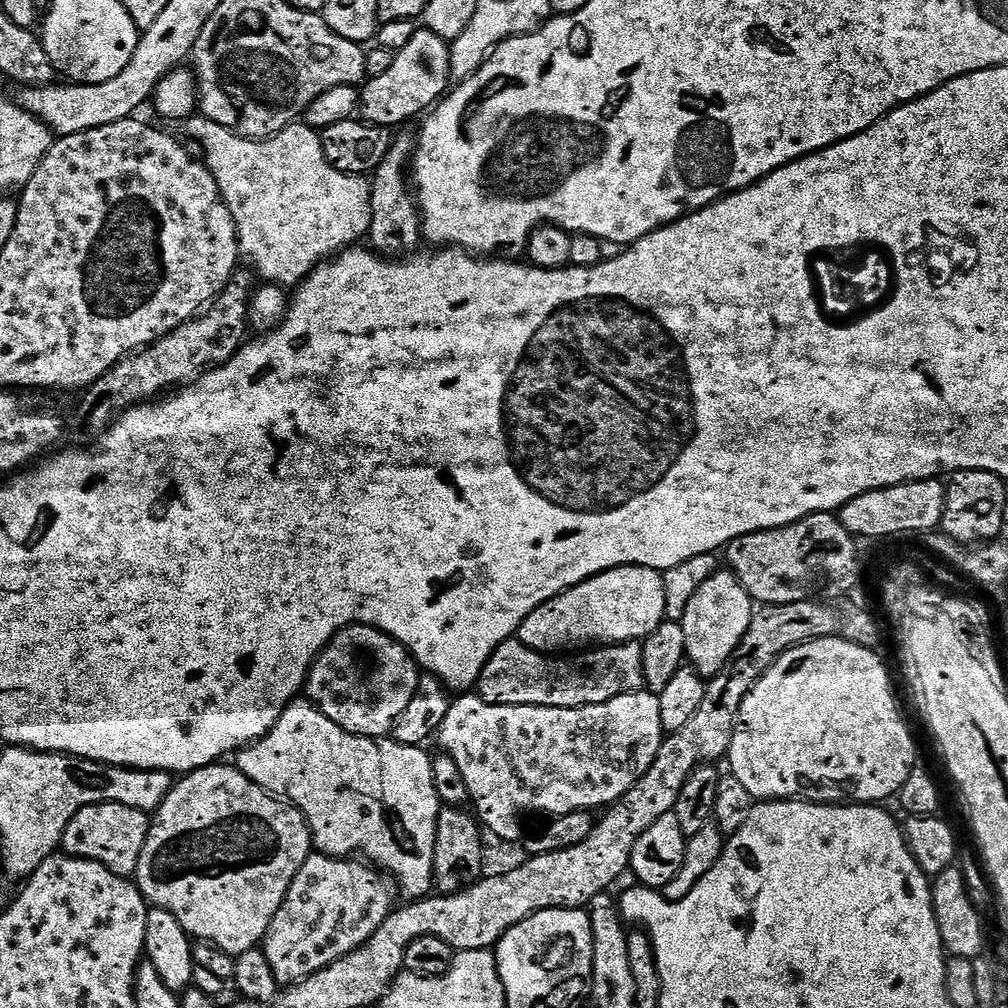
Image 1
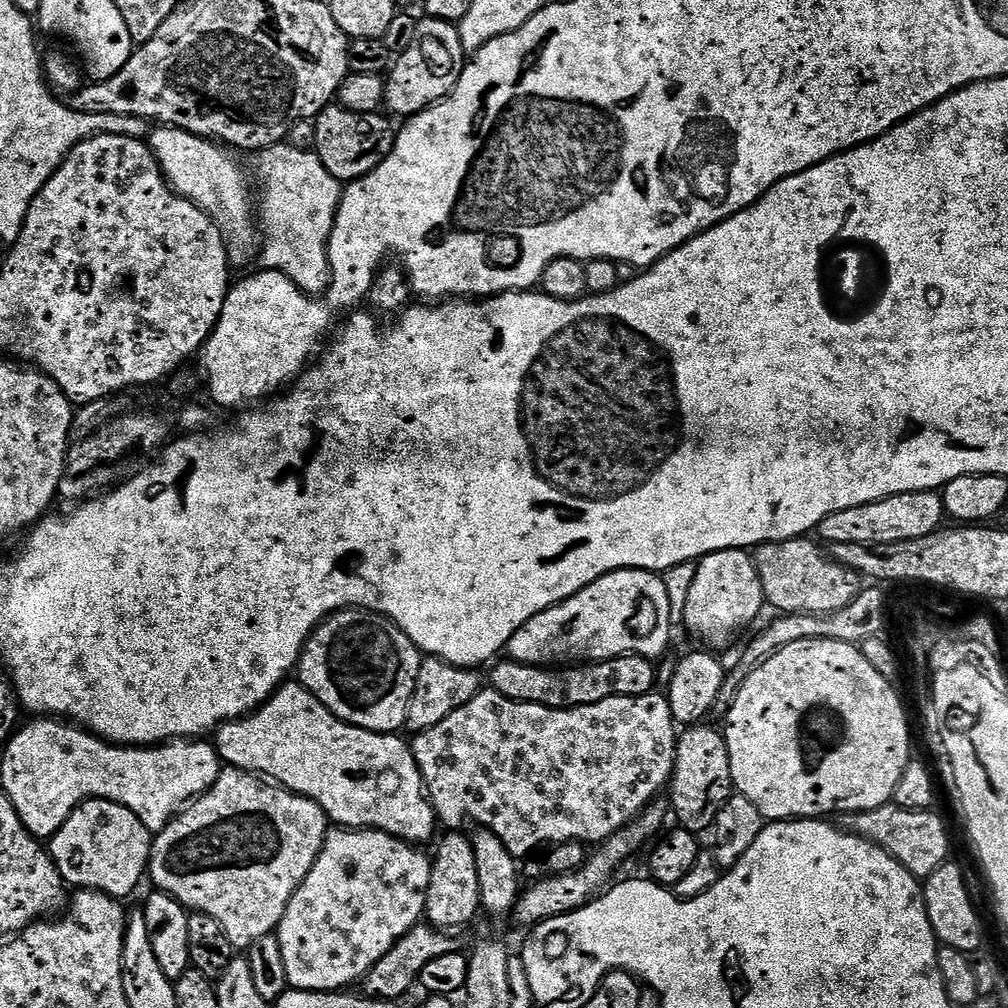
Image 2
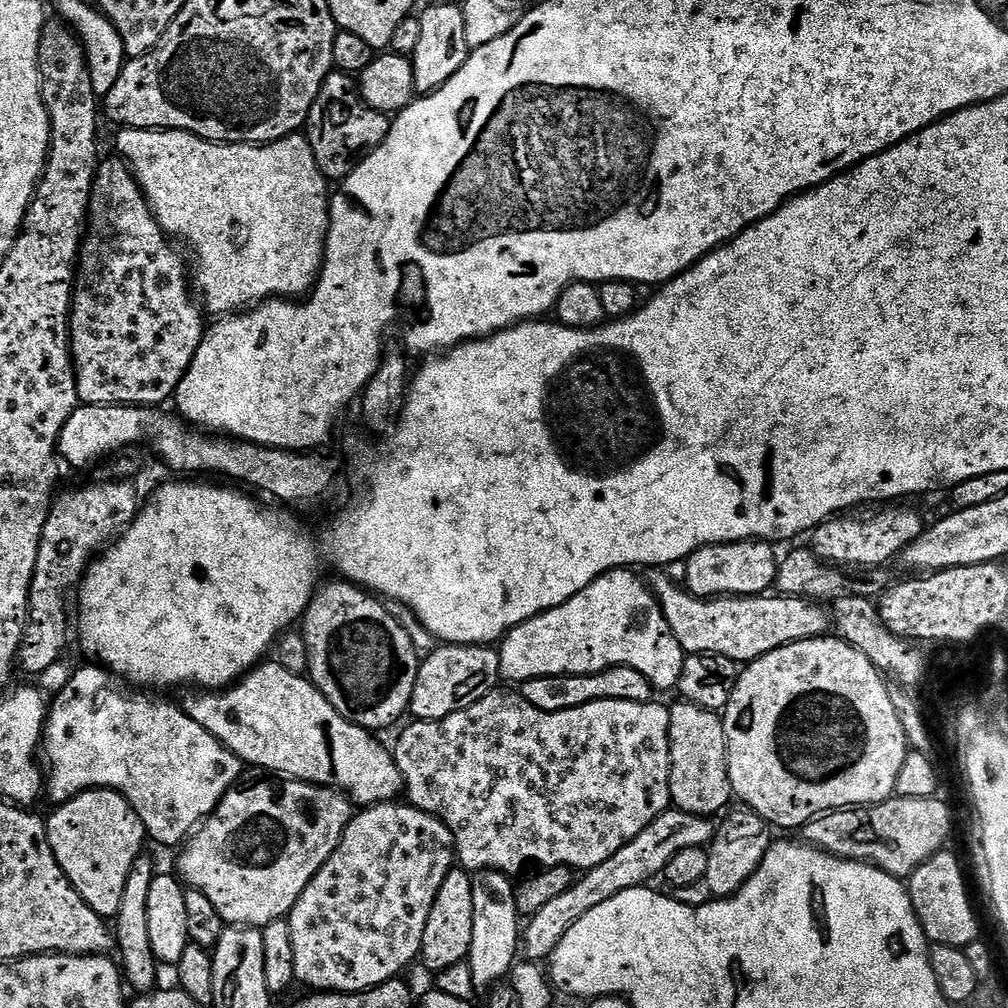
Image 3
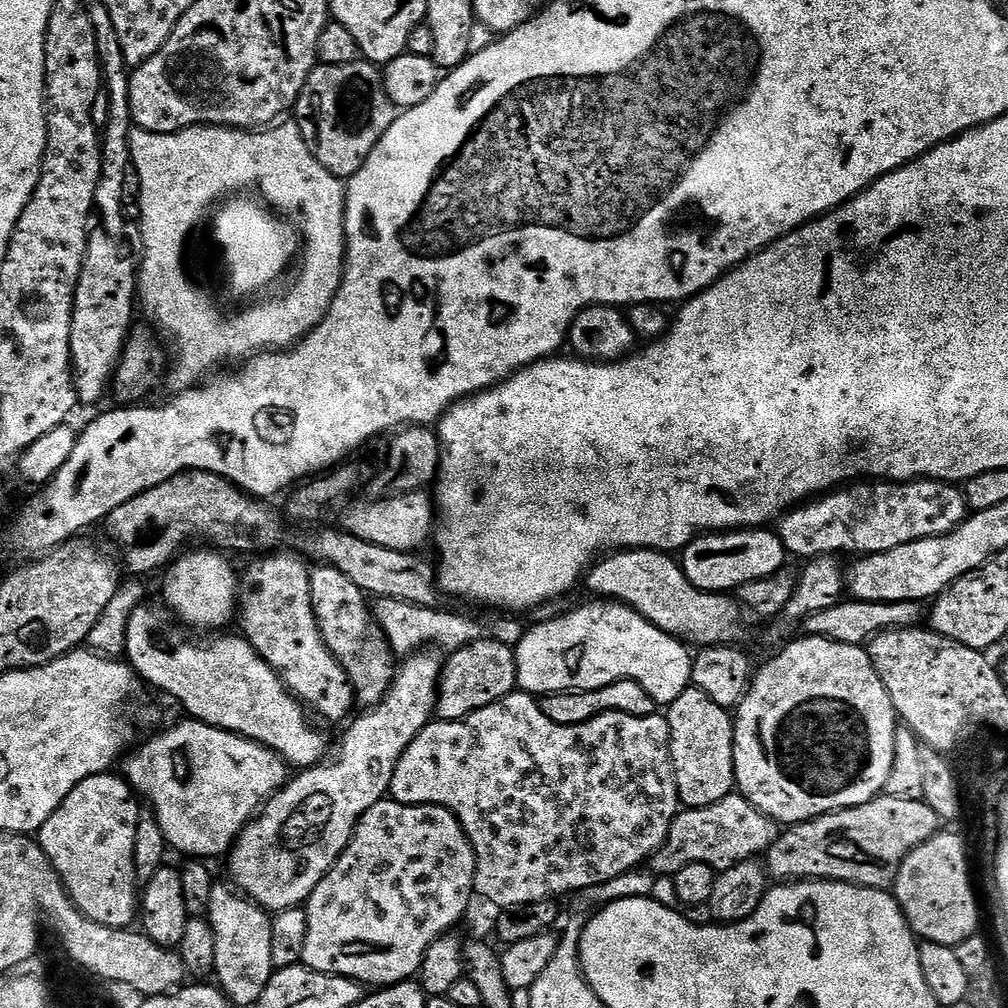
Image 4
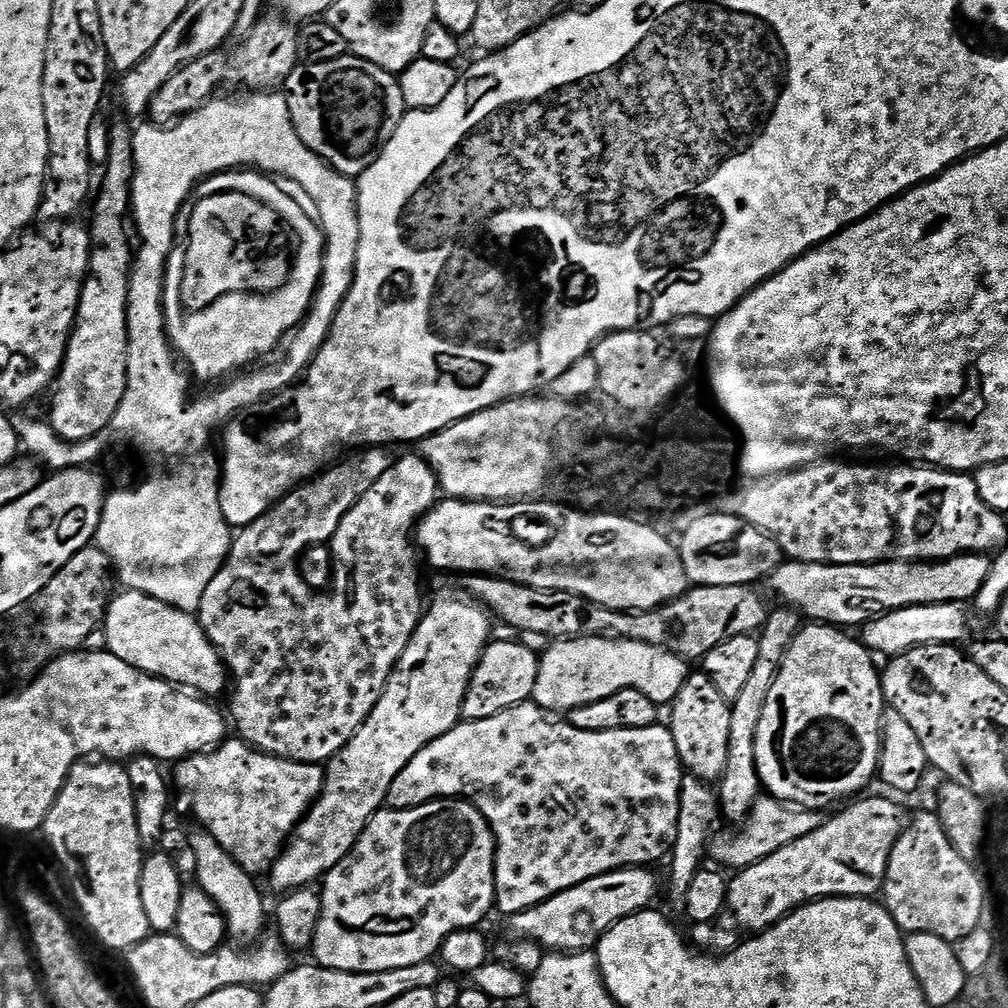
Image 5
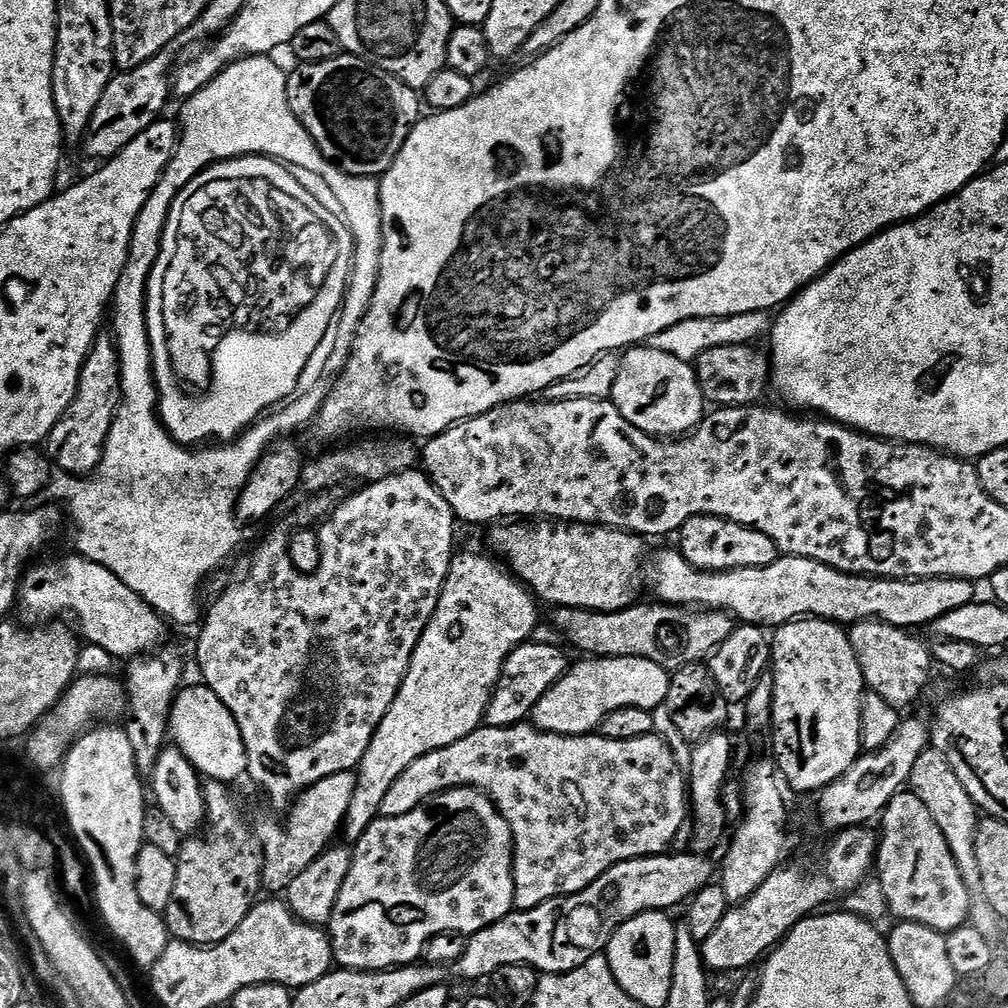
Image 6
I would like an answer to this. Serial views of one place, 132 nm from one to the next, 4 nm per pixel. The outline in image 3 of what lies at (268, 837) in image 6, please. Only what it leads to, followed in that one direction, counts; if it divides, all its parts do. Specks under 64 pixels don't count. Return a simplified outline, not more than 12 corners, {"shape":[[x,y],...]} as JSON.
{"shape":[[78,669],[51,697],[46,796],[111,788],[184,841],[242,762],[179,703]]}

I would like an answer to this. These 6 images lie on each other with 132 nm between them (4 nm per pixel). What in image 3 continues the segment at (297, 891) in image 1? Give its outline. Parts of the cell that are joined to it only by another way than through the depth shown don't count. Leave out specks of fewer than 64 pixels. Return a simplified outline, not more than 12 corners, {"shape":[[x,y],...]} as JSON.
{"shape":[[357,811],[286,917],[297,981],[366,992],[419,957],[454,834]]}

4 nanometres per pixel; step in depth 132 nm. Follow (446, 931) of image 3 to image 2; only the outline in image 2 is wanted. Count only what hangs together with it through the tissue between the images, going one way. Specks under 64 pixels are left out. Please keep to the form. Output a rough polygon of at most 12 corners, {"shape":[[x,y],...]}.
{"shape":[[443,833],[424,916],[456,930],[481,915],[471,839]]}

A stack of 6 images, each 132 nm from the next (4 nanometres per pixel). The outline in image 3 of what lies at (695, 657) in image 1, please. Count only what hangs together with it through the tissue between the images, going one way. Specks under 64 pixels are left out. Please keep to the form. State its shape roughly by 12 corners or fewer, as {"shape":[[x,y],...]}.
{"shape":[[763,540],[707,544],[687,559],[694,596],[758,596],[776,583]]}

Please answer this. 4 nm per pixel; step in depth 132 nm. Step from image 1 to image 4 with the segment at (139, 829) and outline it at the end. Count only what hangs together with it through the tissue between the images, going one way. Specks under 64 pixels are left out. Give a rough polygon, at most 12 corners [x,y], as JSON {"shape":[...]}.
{"shape":[[123,775],[83,780],[38,839],[73,904],[107,928],[138,916]]}

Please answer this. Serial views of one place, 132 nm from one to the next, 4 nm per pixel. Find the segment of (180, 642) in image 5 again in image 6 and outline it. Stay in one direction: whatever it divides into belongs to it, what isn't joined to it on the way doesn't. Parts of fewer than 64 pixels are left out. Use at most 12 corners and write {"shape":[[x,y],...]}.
{"shape":[[33,563],[19,607],[73,612],[85,641],[135,658],[166,621],[106,566]]}

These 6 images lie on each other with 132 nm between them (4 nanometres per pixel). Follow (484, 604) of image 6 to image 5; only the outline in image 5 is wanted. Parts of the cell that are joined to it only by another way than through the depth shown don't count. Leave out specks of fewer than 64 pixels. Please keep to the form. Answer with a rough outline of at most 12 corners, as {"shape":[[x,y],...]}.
{"shape":[[444,596],[327,761],[270,877],[315,885],[461,723],[493,617]]}

